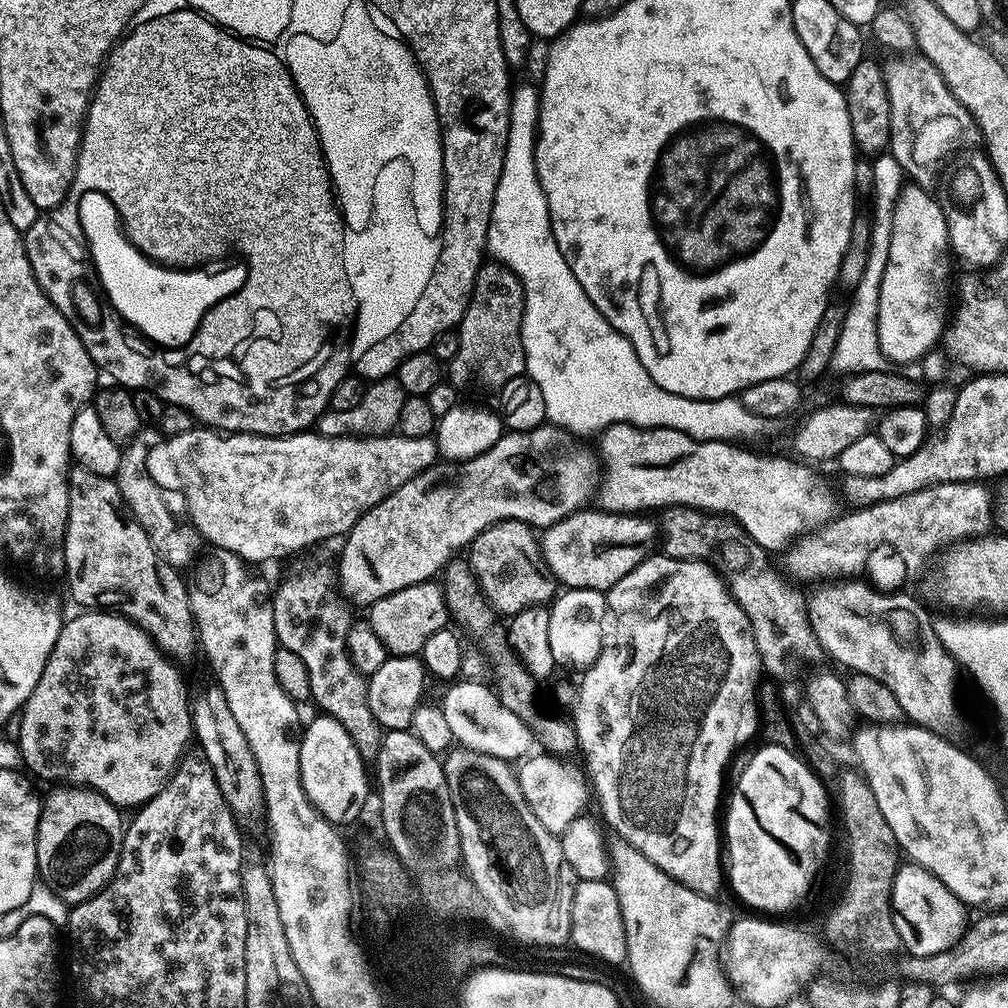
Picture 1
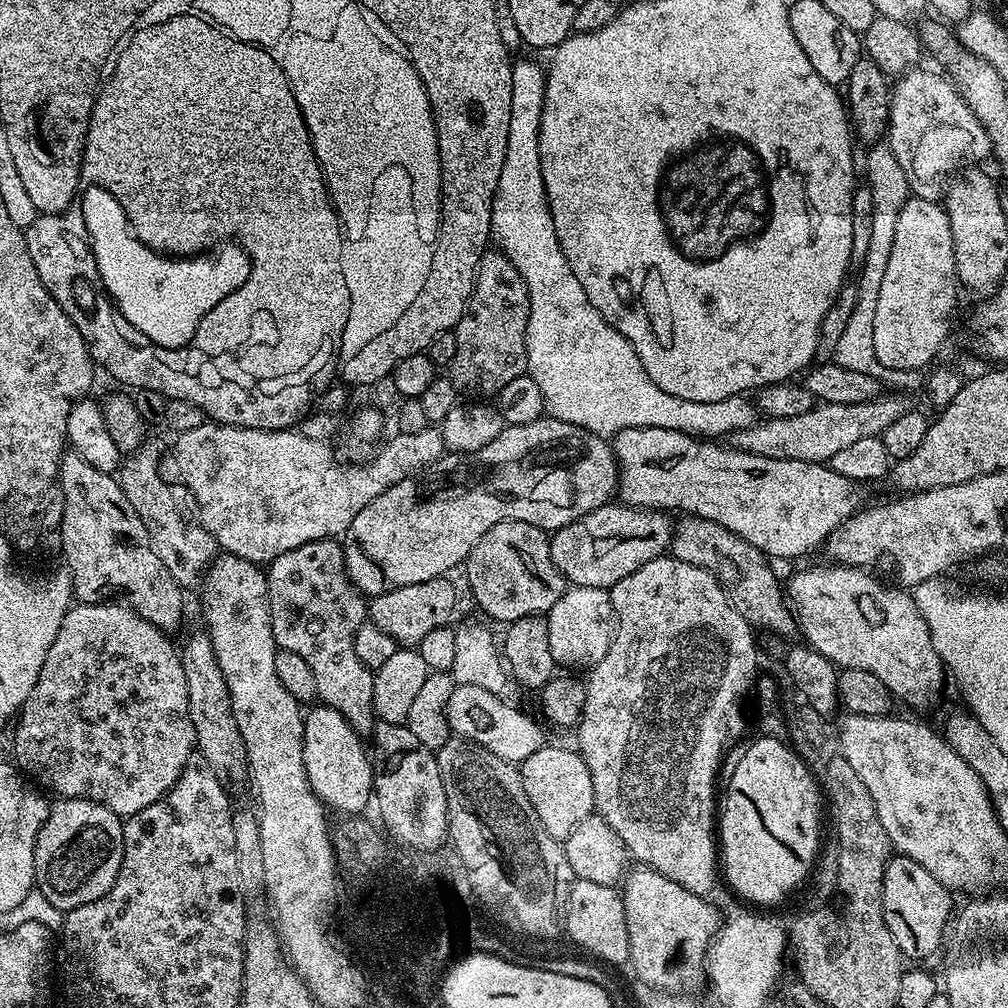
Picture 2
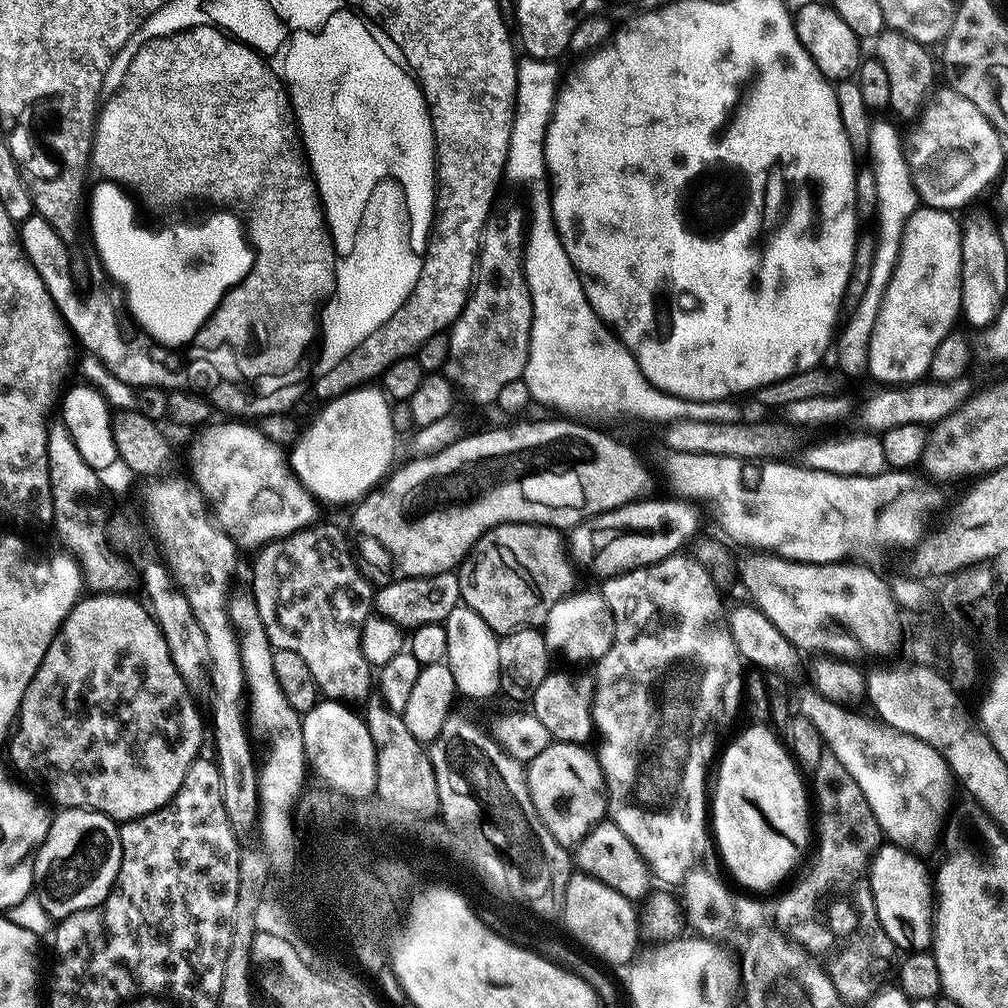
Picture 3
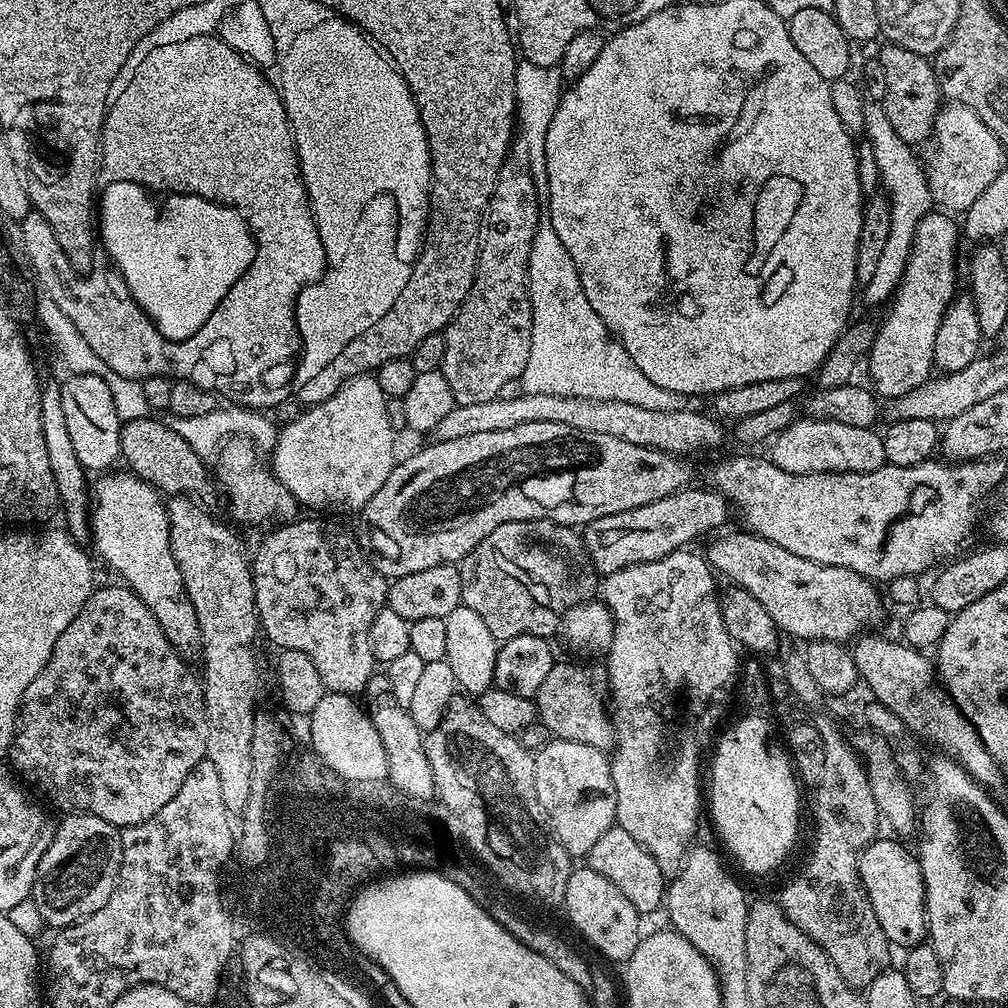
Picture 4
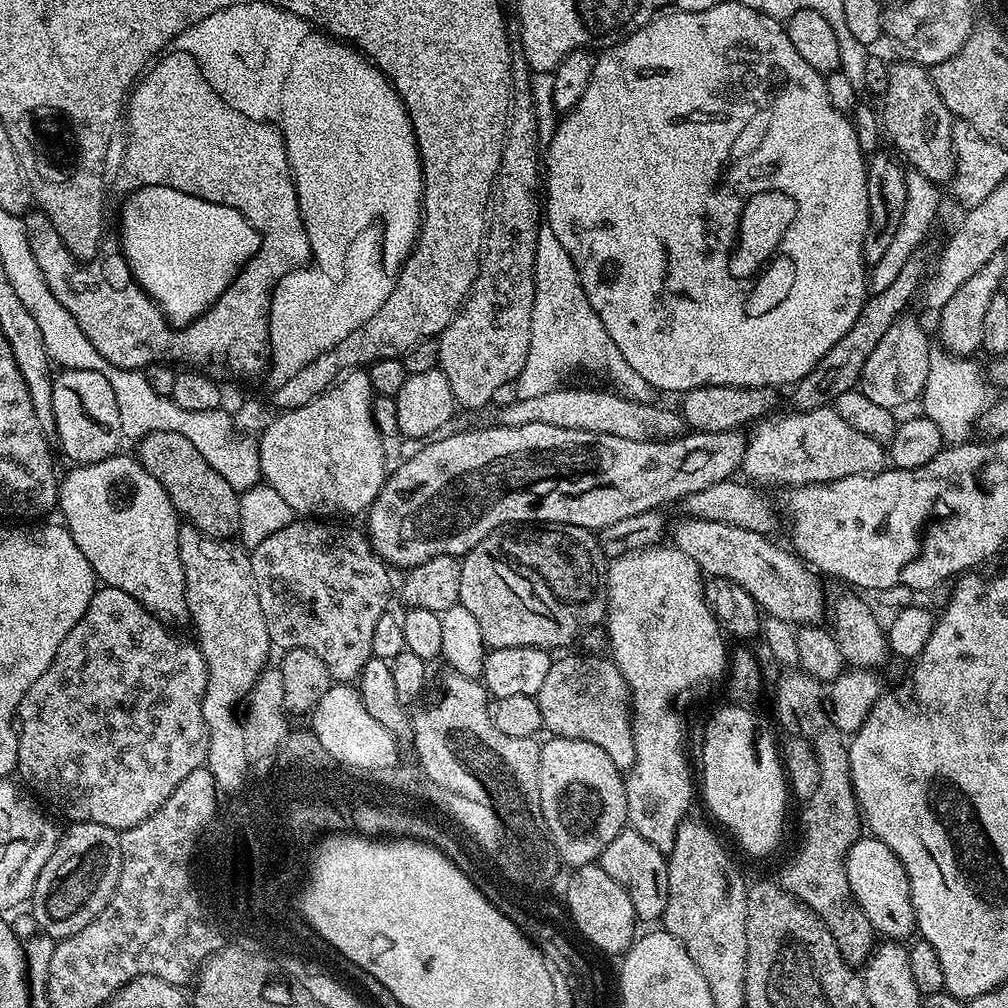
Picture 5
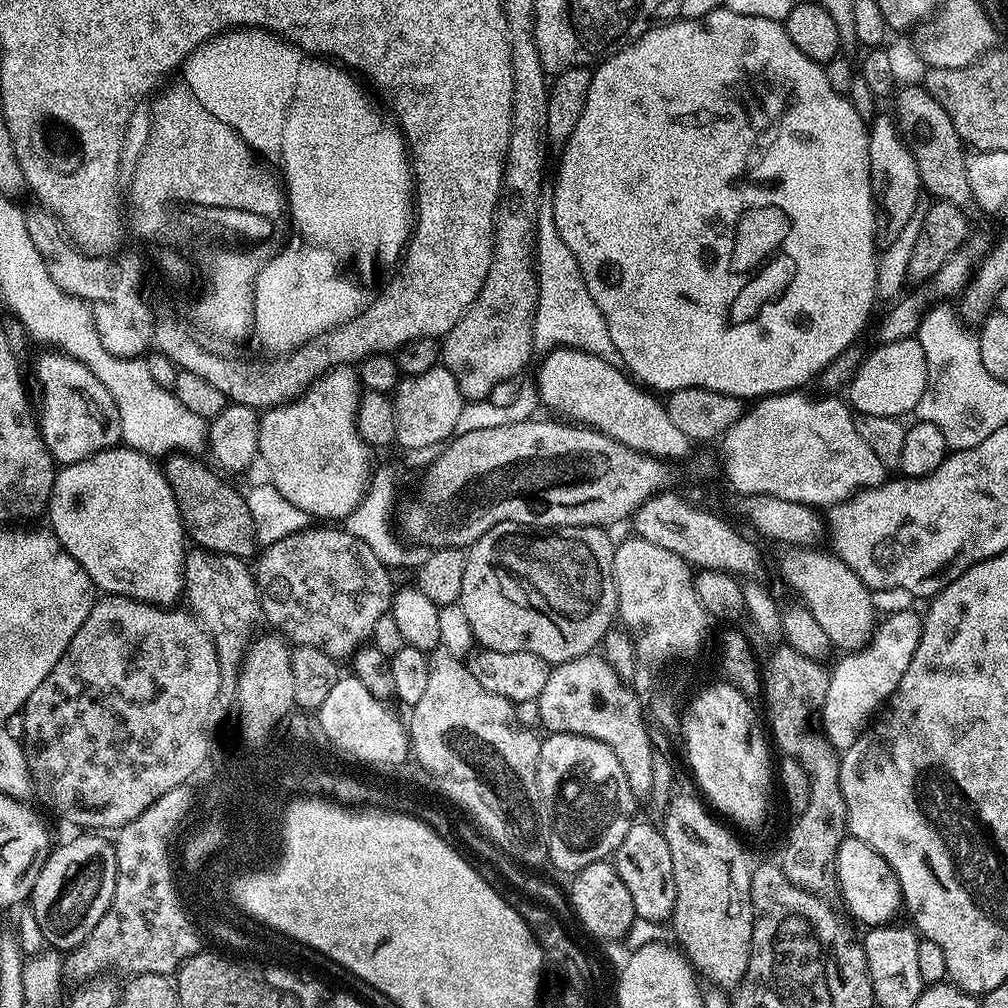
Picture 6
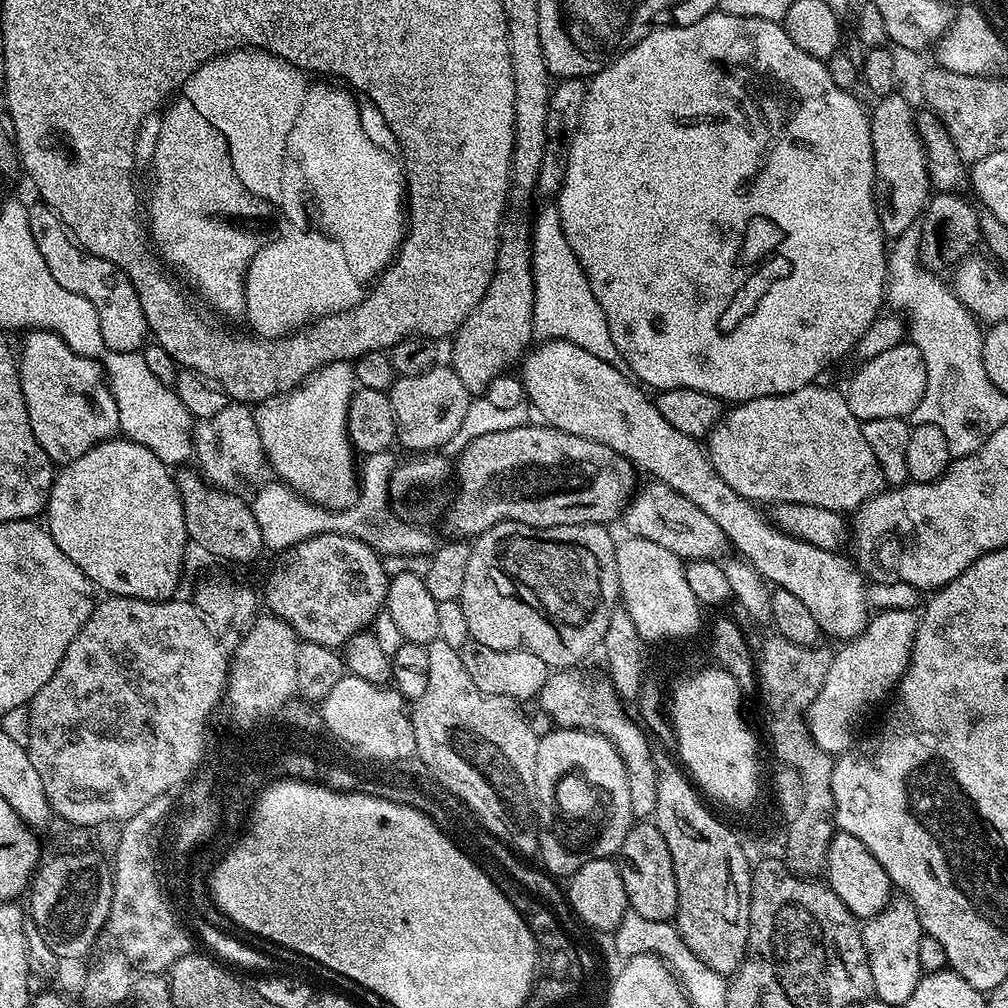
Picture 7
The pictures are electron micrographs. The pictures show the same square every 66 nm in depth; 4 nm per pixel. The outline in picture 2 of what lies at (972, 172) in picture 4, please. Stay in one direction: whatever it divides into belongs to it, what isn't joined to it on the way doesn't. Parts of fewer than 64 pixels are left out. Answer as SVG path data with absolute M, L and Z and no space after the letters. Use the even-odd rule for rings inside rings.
M918 70L901 75L892 88L892 109L888 119L886 145L905 172L909 193L918 198L939 201L945 195L950 183L948 172L955 173L957 171L955 168L960 163L964 163L964 166L972 166L980 162L976 160L989 159L992 156L992 143L968 103L943 75L931 76L928 72L916 71Z

